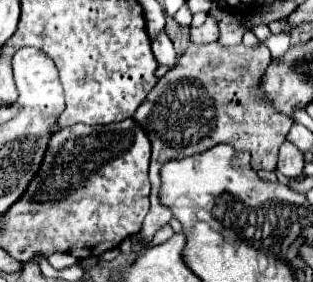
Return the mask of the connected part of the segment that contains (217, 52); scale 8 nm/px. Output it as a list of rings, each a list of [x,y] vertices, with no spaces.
[[[263,41],[255,47],[243,43],[223,47],[221,43],[191,45],[179,63],[169,69],[157,85],[151,89],[143,105],[133,113],[133,121],[149,135],[153,145],[153,163],[149,169],[151,179],[151,209],[139,231],[143,243],[147,243],[137,257],[145,253],[157,229],[171,221],[171,209],[159,201],[161,167],[171,159],[183,159],[195,153],[203,153],[217,143],[227,143],[237,151],[251,153],[251,167],[255,171],[275,171],[277,151],[287,137],[293,121],[275,109],[261,89],[261,77],[271,63],[271,53]]]

